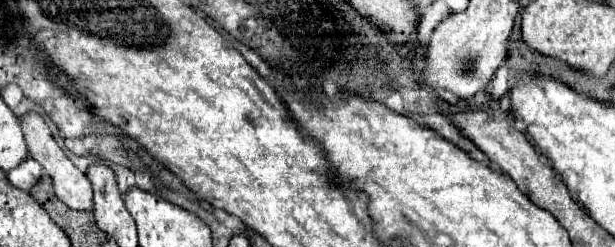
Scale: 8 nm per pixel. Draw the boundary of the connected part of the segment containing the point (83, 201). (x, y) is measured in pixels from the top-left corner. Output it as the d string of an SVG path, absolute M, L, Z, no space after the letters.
M28 111L20 117L20 127L22 127L22 133L24 133L24 139L26 139L26 145L28 145L28 153L32 159L36 159L44 171L50 175L52 179L52 185L54 185L54 193L56 197L66 203L70 209L80 209L80 211L88 211L92 209L92 187L88 183L88 177L66 157L66 153L60 149L60 145L54 141L54 137L50 135L50 129L48 125L44 123L44 119L34 113L34 111Z

